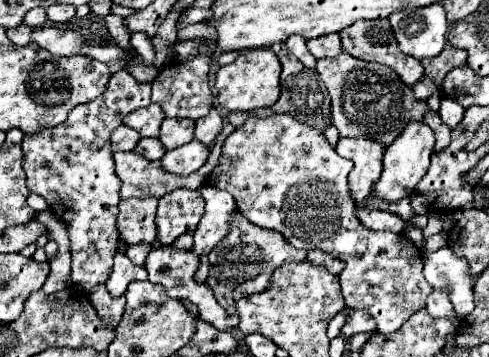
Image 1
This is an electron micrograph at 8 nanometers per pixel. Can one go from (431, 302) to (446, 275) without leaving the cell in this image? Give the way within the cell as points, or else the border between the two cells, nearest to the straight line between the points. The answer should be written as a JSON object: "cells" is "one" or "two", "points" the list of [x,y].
{"cells":"two","points":[[433,289],[449,289],[449,297],[452,301],[454,310],[456,311],[457,318]]}

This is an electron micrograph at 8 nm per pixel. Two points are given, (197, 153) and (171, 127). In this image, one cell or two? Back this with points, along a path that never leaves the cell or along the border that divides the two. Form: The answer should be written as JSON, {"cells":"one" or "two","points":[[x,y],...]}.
{"cells":"two","points":[[167,151],[175,150],[180,146],[185,146],[186,144],[188,144],[188,142],[193,142],[195,139]]}

